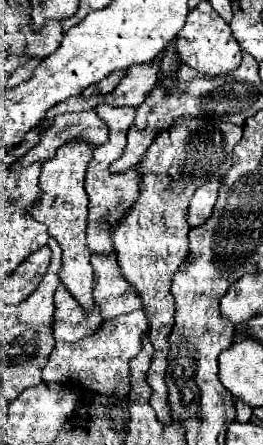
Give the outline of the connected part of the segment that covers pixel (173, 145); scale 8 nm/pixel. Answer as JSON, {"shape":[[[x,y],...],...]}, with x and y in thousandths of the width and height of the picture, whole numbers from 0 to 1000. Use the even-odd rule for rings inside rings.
{"shape":[[[692,263],[692,267],[662,272],[662,281],[639,294],[616,294],[586,312],[570,335],[555,339],[555,353],[525,366],[532,389],[540,389],[532,447],[510,461],[510,470],[479,483],[479,492],[464,492],[464,506],[449,506],[449,515],[426,524],[426,542],[441,555],[441,582],[449,582],[464,622],[525,654],[525,663],[540,672],[540,694],[548,694],[555,717],[563,717],[563,753],[570,753],[570,766],[586,775],[586,802],[578,802],[578,820],[563,834],[555,861],[578,870],[570,910],[586,915],[593,937],[616,951],[646,951],[646,942],[654,942],[646,919],[639,919],[639,870],[624,856],[631,825],[639,825],[639,811],[631,811],[639,807],[639,753],[646,753],[654,730],[662,730],[662,667],[646,658],[646,631],[654,631],[669,604],[715,578],[722,506],[715,506],[707,488],[715,488],[722,443],[783,407],[844,407],[852,402],[859,384],[882,375],[882,335],[920,312],[920,299],[928,299],[920,281],[882,281],[882,276],[852,276],[852,272],[730,267],[730,263],[715,263],[715,267]]]}

